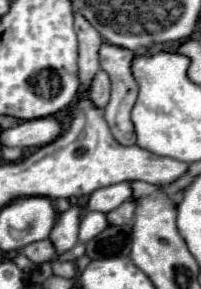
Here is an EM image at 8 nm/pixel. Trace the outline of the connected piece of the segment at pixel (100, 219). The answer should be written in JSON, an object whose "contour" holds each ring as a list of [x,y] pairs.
{"contour":[[[87,212],[81,218],[81,230],[79,230],[79,242],[89,242],[99,232],[107,228],[107,218],[103,212]]]}

